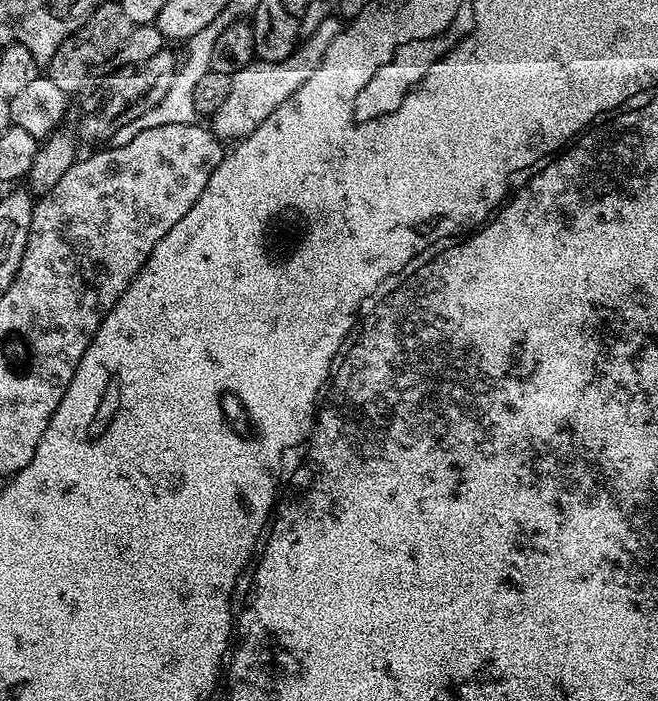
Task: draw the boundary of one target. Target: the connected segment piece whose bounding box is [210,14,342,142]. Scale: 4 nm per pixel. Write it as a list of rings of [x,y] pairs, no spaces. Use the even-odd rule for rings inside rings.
[[[333,14],[322,18],[322,22],[312,32],[307,33],[296,45],[291,57],[282,62],[266,62],[253,59],[251,64],[242,66],[242,70],[232,73],[230,77],[230,94],[226,94],[226,102],[218,106],[218,110],[210,118],[210,127],[214,135],[222,142],[239,142],[250,135],[286,98],[290,98],[318,70],[318,62],[326,58],[326,50],[330,50],[330,42],[338,38],[342,20],[339,15]]]

